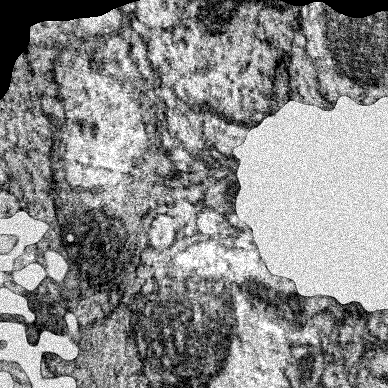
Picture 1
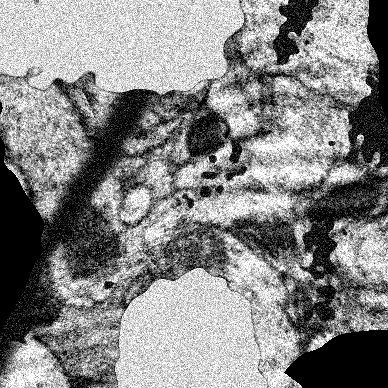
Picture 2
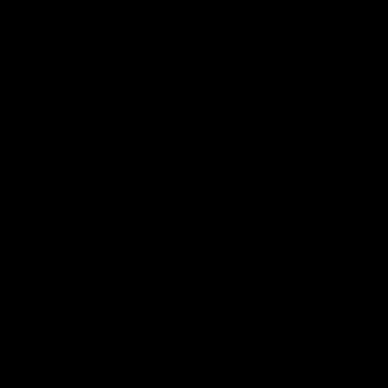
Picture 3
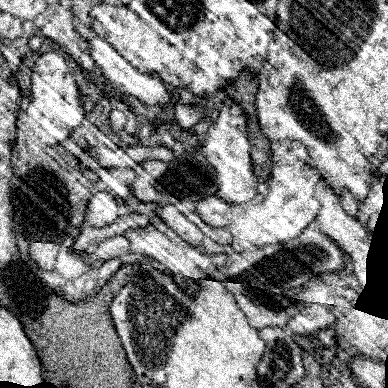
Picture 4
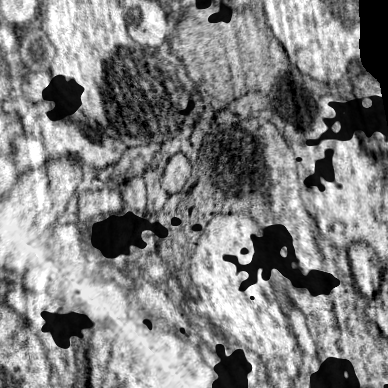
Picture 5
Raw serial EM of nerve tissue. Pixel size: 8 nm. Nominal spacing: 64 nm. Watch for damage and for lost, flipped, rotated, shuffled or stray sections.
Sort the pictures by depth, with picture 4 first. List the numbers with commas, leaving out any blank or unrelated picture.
4, 2, 1, 5

